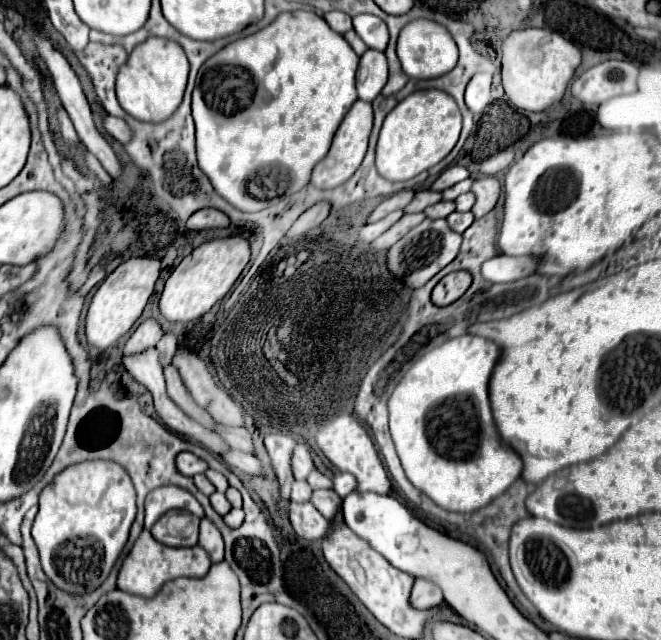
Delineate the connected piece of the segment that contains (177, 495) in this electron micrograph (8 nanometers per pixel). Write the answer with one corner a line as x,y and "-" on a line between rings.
166,485
150,491
146,497
146,527
152,529
156,519
160,519
160,515
168,513
170,509
186,509
204,519
204,511
192,493
174,485

